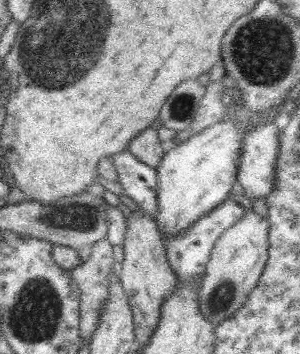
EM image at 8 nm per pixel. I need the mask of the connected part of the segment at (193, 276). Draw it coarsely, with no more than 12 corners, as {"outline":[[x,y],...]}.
{"outline":[[231,196],[170,235],[161,231],[179,282],[203,279],[215,242],[245,214]]}

